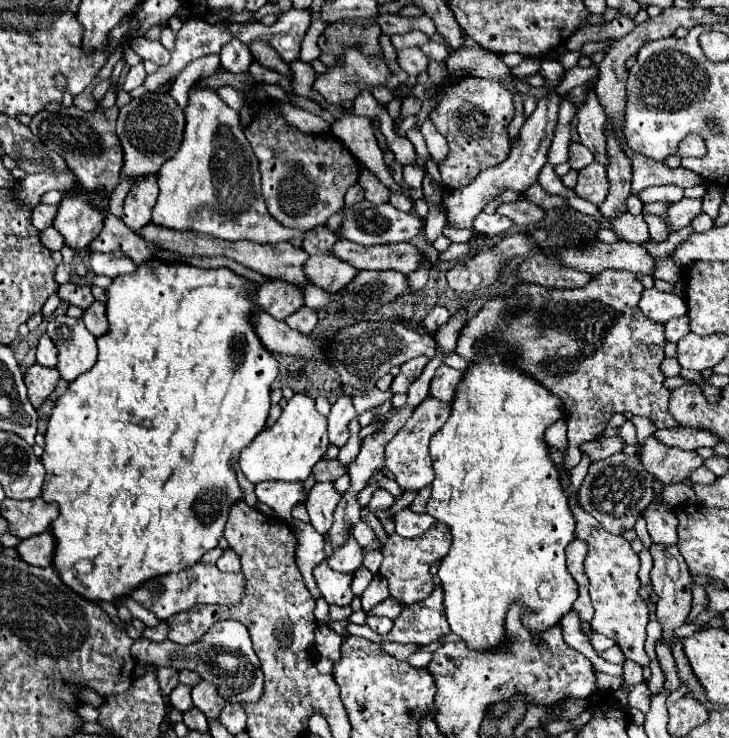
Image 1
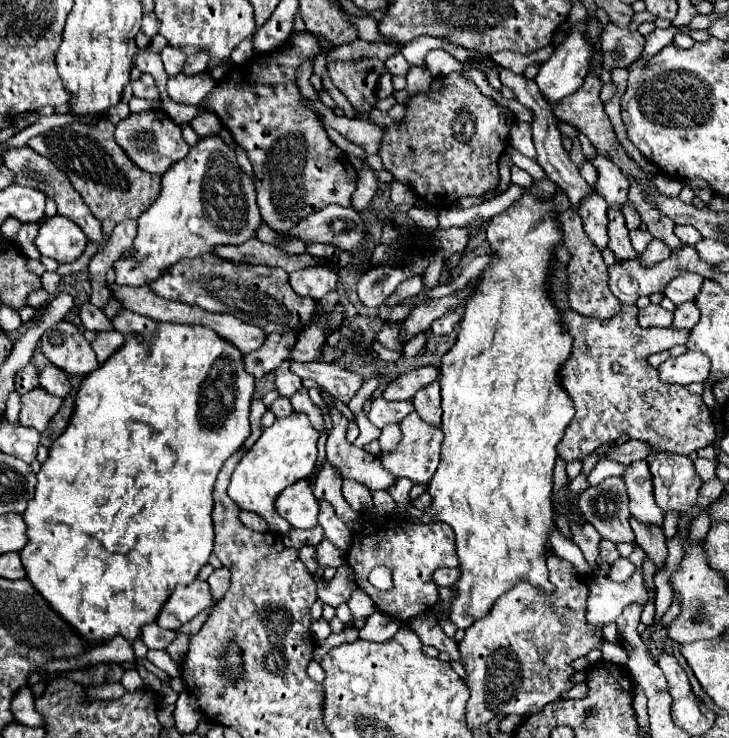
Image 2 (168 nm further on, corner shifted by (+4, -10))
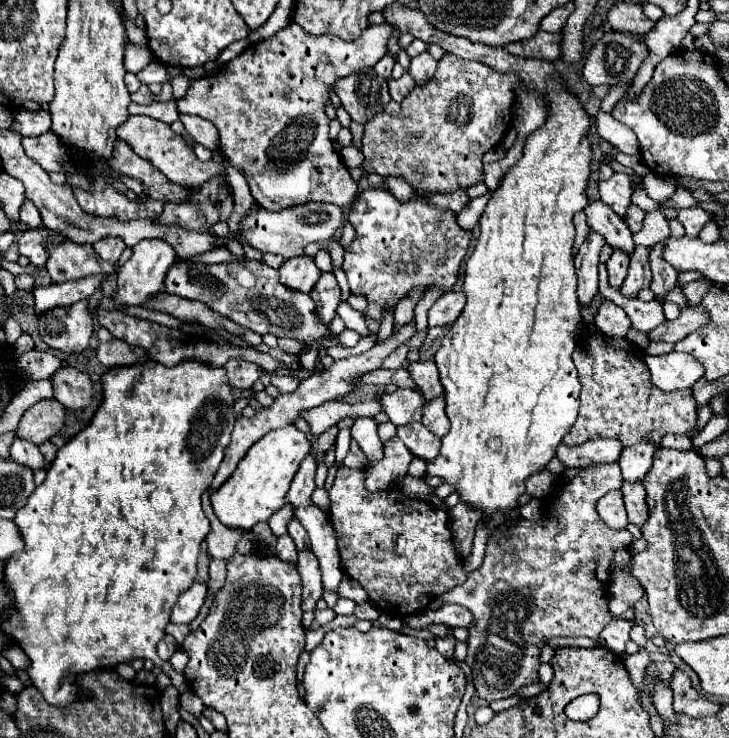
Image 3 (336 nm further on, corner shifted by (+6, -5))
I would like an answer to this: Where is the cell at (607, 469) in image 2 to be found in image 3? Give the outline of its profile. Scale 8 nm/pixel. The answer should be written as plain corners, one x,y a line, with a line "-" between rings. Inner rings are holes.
618,463
584,467
574,479
558,479
554,491
544,501
544,515
540,521
516,519
512,525
492,531
486,543
486,557
482,565
468,573
466,583
442,593
432,601
432,609
446,603
456,603
474,613
474,623
468,629
468,657
466,665
472,669
476,693
484,701
512,697
522,685
536,683
538,677
538,651
550,637
590,637
598,639
600,631
614,619
608,609
608,583
610,567
616,549
626,549
632,543
628,529
614,531
602,523
596,503
608,491
620,489
622,471

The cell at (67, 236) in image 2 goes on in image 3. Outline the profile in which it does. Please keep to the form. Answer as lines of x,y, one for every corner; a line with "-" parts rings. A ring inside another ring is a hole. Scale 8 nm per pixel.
40,227
38,231
26,231
20,239
18,239
18,253
22,257
28,257
32,265
36,267
42,267
48,259
48,253
44,249
44,243
48,241
50,237
50,229
46,227

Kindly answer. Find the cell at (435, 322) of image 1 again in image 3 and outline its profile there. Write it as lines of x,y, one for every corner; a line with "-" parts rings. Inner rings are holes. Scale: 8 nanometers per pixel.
448,291
444,293
428,311
428,325
436,327
436,325
452,325
456,321
456,317
462,313
466,303
466,297
462,291

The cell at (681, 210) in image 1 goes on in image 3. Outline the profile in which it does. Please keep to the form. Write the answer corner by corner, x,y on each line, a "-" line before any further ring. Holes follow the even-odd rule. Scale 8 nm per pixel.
636,247
634,257
630,259
628,277
620,289
624,297
638,297
638,293
646,287
650,287
652,275
650,275
650,263
648,263
648,247

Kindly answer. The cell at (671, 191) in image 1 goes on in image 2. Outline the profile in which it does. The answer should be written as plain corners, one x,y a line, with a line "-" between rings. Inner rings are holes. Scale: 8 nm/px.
662,173
656,175
653,182
663,195
670,198
678,198
678,194
682,190
682,184
678,178
670,178
670,176

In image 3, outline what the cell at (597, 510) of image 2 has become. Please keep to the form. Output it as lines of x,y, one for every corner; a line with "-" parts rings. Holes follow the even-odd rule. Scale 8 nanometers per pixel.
610,491
598,501
598,513
602,521
612,529
624,529
628,525
626,509
622,503
622,491

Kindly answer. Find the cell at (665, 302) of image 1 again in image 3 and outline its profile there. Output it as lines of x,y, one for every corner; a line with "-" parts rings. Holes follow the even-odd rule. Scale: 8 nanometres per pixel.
600,263
598,267
600,271
600,295
606,297
608,301
616,303
618,307
622,307
626,311
626,315
630,317
632,321
632,327
640,333
650,333
654,327
658,327
660,323
664,323
664,311
662,311
662,305
654,299
654,301
640,301
640,299
628,299
628,297
622,297
620,291
612,291
606,283
606,265

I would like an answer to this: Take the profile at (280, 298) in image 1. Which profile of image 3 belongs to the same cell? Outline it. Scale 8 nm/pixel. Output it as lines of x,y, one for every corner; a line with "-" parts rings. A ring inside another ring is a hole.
244,259
244,261
218,263
218,265
182,263
182,269
174,265
166,277
164,291
190,301
202,301
216,313
260,335
272,333
274,337
290,337
306,347
312,347
316,341
322,339
336,339
330,327
318,319
312,297
308,293
300,293
284,287
278,281
278,271
260,261

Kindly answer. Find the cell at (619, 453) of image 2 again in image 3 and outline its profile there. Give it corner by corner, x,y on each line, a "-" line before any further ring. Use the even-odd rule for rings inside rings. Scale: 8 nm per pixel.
596,439
578,447
560,443
556,447
556,459
560,459
564,467
586,467
592,463
614,463
620,457
620,451
622,443
618,439

